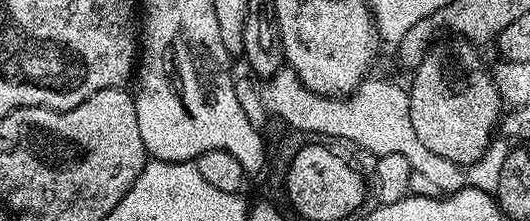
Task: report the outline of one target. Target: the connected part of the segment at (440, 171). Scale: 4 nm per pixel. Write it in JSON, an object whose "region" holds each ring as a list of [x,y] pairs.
{"region":[[[284,68],[262,83],[263,106],[269,113],[276,114],[284,122],[284,127],[299,131],[304,136],[324,134],[327,138],[340,138],[343,142],[352,142],[368,150],[372,156],[389,153],[405,156],[412,171],[426,176],[439,189],[440,195],[450,196],[467,188],[477,188],[494,195],[509,149],[506,141],[492,141],[485,153],[465,166],[458,166],[453,160],[445,160],[445,156],[429,152],[429,148],[421,144],[417,132],[413,132],[413,120],[409,120],[408,91],[404,87],[402,90],[395,82],[374,78],[364,81],[349,96],[328,98],[326,94],[314,94],[290,68]]]}

